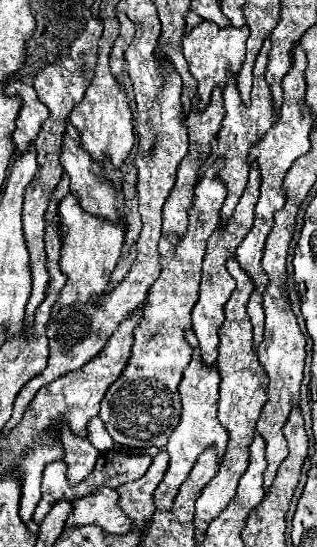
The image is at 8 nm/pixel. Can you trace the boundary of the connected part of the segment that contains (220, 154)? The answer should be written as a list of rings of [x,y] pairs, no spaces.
[[[270,40],[264,42],[264,46],[262,46],[262,50],[260,50],[260,54],[256,58],[256,64],[254,64],[254,84],[252,84],[252,94],[250,94],[250,104],[248,106],[242,102],[242,98],[238,94],[236,78],[230,78],[230,82],[224,88],[224,110],[226,110],[226,116],[222,120],[220,132],[216,134],[216,138],[212,142],[212,154],[206,160],[206,166],[212,166],[216,162],[216,158],[224,158],[224,162],[226,162],[226,166],[220,172],[220,180],[228,188],[228,198],[226,198],[226,202],[222,206],[222,220],[232,216],[232,210],[236,208],[236,204],[238,204],[238,200],[240,200],[240,196],[242,196],[242,192],[246,188],[248,168],[250,168],[250,164],[248,164],[250,148],[278,120],[278,116],[274,112],[274,100],[272,100],[272,94],[270,94],[270,86],[264,80],[264,72],[266,72],[266,64],[268,64],[268,52],[270,52]]]

